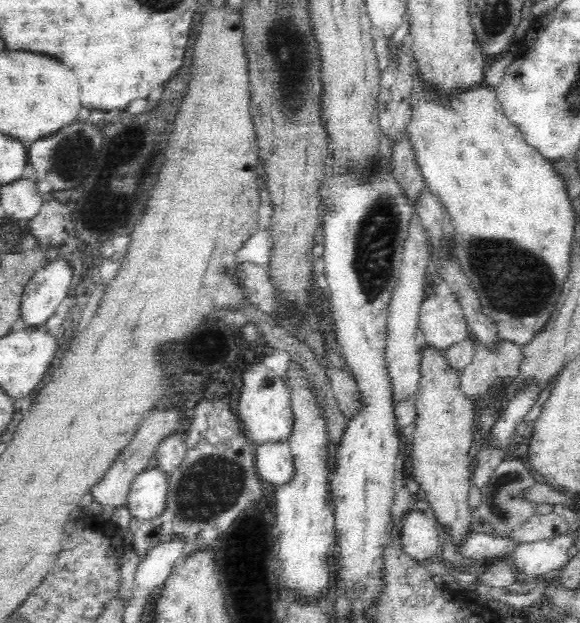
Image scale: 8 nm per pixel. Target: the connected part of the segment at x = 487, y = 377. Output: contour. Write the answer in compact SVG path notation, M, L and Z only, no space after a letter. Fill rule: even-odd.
M503 341L497 355L489 353L480 343L474 343L474 354L471 363L459 376L459 394L475 405L497 378L515 379L521 376L523 348Z

